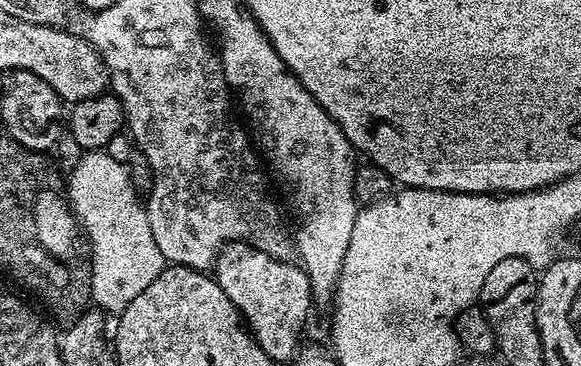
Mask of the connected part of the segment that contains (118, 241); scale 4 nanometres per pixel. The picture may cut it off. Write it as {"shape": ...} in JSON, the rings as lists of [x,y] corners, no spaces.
{"shape":[[[106,150],[84,152],[81,159],[68,174],[67,199],[73,213],[89,237],[91,249],[91,295],[100,310],[112,315],[123,312],[134,297],[151,285],[167,265],[166,259],[153,241],[152,229],[149,227],[146,206],[134,187],[126,164],[113,160]]]}

